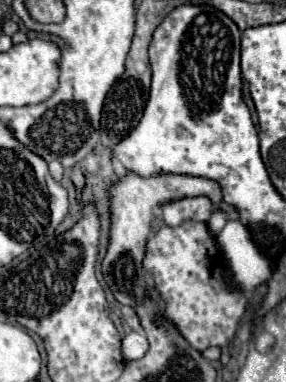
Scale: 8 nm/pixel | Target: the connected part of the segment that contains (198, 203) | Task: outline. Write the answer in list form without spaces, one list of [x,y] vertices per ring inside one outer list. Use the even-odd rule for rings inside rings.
[[[204,196],[184,198],[184,200],[164,204],[162,214],[164,214],[164,222],[168,226],[180,226],[182,222],[188,222],[188,220],[206,224],[212,214],[212,202]]]

